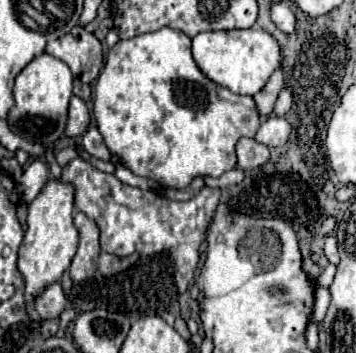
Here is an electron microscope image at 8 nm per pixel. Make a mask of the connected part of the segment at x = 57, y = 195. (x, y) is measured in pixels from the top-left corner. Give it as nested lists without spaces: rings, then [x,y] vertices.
[[[50,180],[46,182],[44,190],[34,198],[28,206],[28,228],[18,252],[18,270],[24,278],[24,294],[26,304],[34,304],[34,296],[46,288],[46,284],[54,284],[62,278],[62,274],[70,268],[70,260],[78,248],[78,232],[72,224],[74,214],[74,188],[60,182]]]

